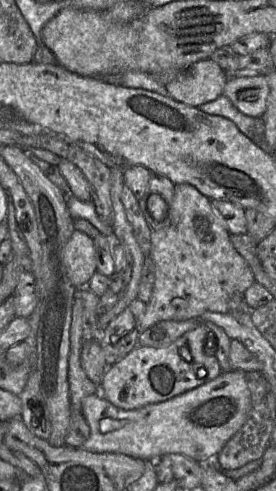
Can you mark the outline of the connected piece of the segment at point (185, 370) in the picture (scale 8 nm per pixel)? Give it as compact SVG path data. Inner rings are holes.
M198 321L194 329L166 347L135 346L119 361L108 366L99 394L120 409L133 410L166 401L215 379L222 371L211 348L209 332L209 328Z

